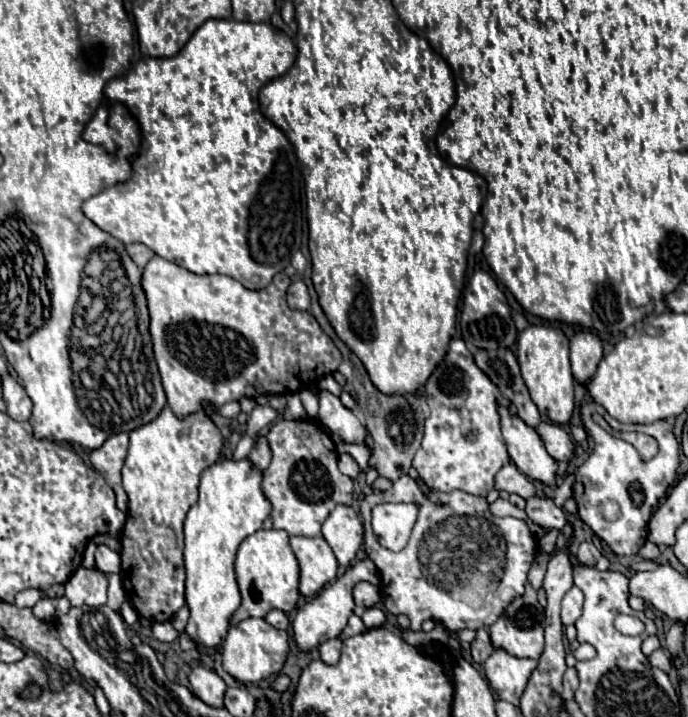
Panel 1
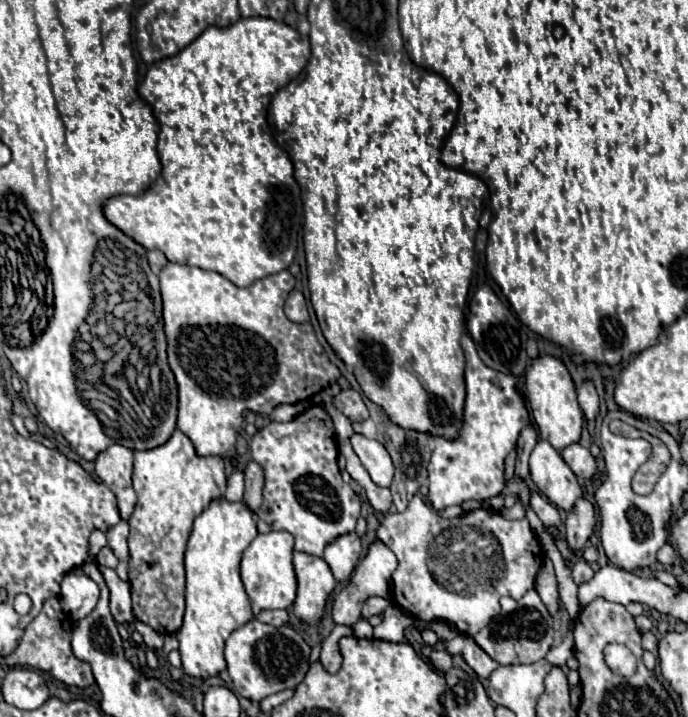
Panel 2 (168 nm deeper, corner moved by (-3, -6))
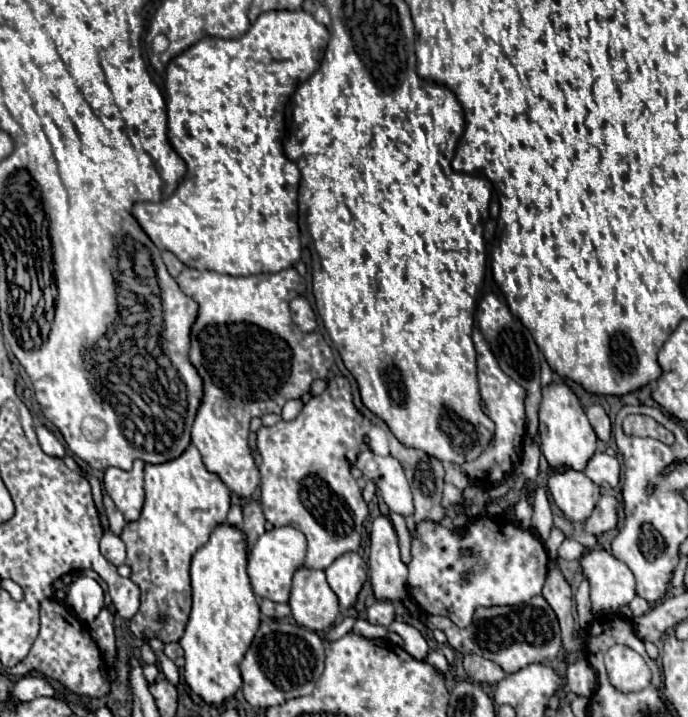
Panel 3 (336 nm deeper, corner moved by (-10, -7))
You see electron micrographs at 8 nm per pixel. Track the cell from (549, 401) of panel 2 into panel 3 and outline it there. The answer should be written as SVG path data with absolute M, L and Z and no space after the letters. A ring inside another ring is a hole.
M551 384L543 388L543 402L539 410L539 434L543 442L543 456L549 468L557 472L577 470L583 472L591 456L597 452L597 436L577 400L577 396L565 384Z

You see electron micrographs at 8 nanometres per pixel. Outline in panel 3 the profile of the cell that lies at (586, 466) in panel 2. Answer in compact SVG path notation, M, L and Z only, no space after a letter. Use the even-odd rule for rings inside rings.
M597 452L585 468L585 474L601 488L613 490L619 484L619 460L605 452Z

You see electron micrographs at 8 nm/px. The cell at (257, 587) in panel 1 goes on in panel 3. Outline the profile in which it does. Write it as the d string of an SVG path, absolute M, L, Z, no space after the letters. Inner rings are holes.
M281 526L265 532L259 542L253 546L249 554L247 574L251 578L253 592L261 598L269 598L273 602L287 602L291 592L291 580L295 570L303 566L305 560L305 536L293 526Z

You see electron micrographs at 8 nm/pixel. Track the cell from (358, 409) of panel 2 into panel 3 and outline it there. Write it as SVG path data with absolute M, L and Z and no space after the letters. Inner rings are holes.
M333 376L327 380L327 388L319 396L311 396L303 406L301 414L291 422L277 422L275 426L261 426L257 430L257 448L263 458L261 472L261 508L265 518L273 526L295 526L307 538L307 558L305 568L325 570L341 554L357 552L361 544L363 522L369 516L367 504L363 502L357 480L351 476L353 458L357 448L361 448L363 438L369 434L371 422L359 414L353 406L351 386L343 376Z

